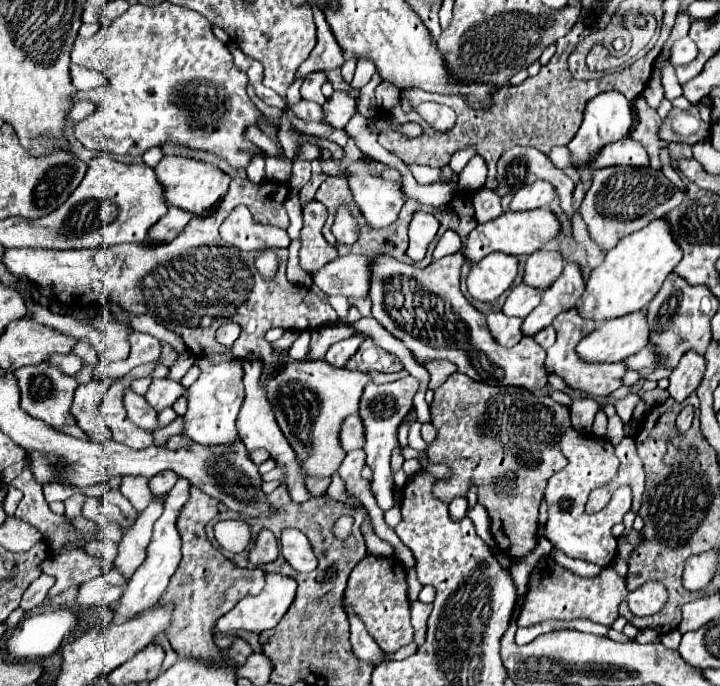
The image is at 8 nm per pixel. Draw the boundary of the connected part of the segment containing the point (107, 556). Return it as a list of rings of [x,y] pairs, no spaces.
[[[96,539],[96,541],[90,541],[88,545],[84,545],[82,549],[92,557],[102,559],[106,563],[106,567],[114,567],[114,559],[118,557],[118,543],[112,539]]]

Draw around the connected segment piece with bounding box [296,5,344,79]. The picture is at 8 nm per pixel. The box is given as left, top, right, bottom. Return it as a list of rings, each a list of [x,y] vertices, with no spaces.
[[[312,5],[312,9],[314,9],[314,21],[318,27],[318,45],[314,47],[314,53],[310,53],[310,57],[296,71],[298,79],[304,79],[312,71],[336,69],[344,61],[344,53],[342,53],[342,49],[338,49],[338,43],[334,41],[334,35],[330,33],[326,19],[322,17],[322,11],[316,5]]]

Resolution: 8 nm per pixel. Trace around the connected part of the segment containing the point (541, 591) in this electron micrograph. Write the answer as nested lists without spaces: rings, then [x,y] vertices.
[[[552,557],[538,561],[536,569],[530,573],[530,589],[526,593],[518,627],[532,627],[542,621],[572,621],[572,619],[590,619],[594,623],[612,625],[618,617],[618,605],[628,599],[626,581],[612,566],[602,568],[602,573],[594,579],[584,579],[572,571],[558,567]]]

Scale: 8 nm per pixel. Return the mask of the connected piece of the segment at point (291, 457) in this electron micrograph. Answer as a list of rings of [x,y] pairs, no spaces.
[[[247,355],[246,359],[243,359],[245,397],[242,407],[240,407],[240,413],[238,413],[238,421],[236,421],[238,437],[246,445],[248,451],[262,447],[262,449],[270,451],[270,457],[274,457],[278,465],[284,465],[286,467],[286,479],[284,481],[286,481],[286,485],[290,489],[290,497],[292,497],[292,501],[302,503],[302,501],[310,499],[310,491],[306,487],[306,479],[302,477],[304,473],[302,473],[300,459],[298,459],[298,455],[294,453],[294,449],[290,447],[290,443],[286,441],[284,433],[278,427],[278,421],[274,417],[274,411],[272,411],[272,405],[270,405],[270,401],[266,397],[266,389],[260,387],[260,373],[262,373],[262,368],[262,361],[256,355]]]

